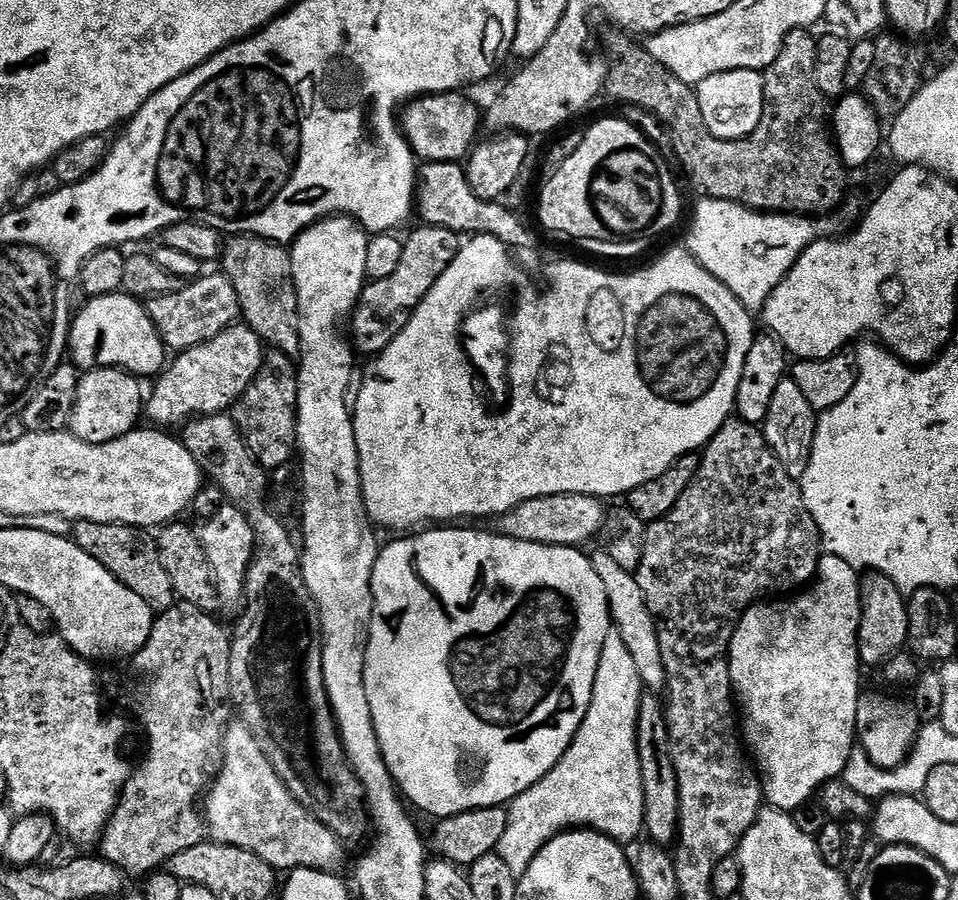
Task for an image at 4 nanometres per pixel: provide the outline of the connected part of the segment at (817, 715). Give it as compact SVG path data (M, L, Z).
M821 555L820 564L816 567L814 585L791 598L781 599L779 602L757 602L751 604L740 616L738 626L732 635L732 641L728 647L728 661L730 662L730 678L732 679L732 690L738 712L741 717L748 716L748 736L746 732L746 744L754 757L755 767L758 769L760 783L764 790L764 799L771 807L779 808L782 812L792 814L796 809L803 808L809 802L808 799L815 797L820 788L829 780L843 777L844 767L851 758L857 747L856 734L860 742L859 747L864 751L875 765L882 769L899 768L907 760L916 736L921 727L919 716L909 701L904 701L868 692L860 697L860 651L858 650L858 626L860 625L860 578L861 573L850 566L850 562L842 562L837 556Z

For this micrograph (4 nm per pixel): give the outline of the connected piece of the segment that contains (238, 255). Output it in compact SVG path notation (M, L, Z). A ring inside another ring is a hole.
M236 234L223 245L223 275L230 278L238 293L243 323L253 328L269 349L284 352L293 358L300 354L298 330L298 294L292 273L292 253L285 245L260 236Z

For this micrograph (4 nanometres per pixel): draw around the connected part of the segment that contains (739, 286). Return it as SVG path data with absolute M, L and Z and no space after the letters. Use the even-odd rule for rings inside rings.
M700 198L697 201L686 247L692 257L749 310L763 309L792 264L798 262L800 255L814 241L827 233L824 232L828 228L824 221L827 219L816 219L808 214L758 212L729 200Z

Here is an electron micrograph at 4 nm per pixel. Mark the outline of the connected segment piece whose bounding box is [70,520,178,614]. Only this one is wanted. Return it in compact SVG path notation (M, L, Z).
M77 520L70 528L71 539L90 558L102 562L122 586L134 590L146 606L150 606L153 613L165 612L170 605L177 603L178 597L169 574L162 566L157 545L152 540L148 541L143 531L139 528L131 528L129 524L107 524L106 522L90 522L89 520Z

